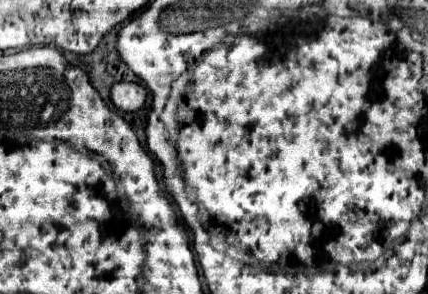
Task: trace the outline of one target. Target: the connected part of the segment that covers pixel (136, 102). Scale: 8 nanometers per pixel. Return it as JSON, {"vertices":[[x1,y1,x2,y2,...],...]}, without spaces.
{"vertices":[[115,83,111,87,111,101,119,111,125,113,139,111,145,99,147,99,147,91,137,83]]}

